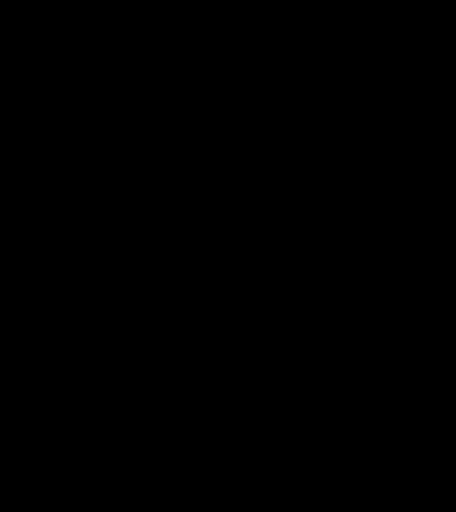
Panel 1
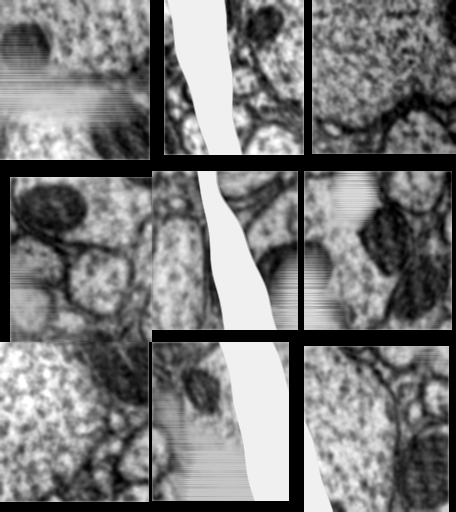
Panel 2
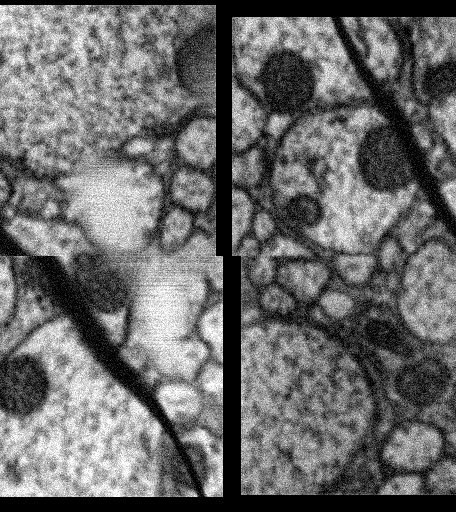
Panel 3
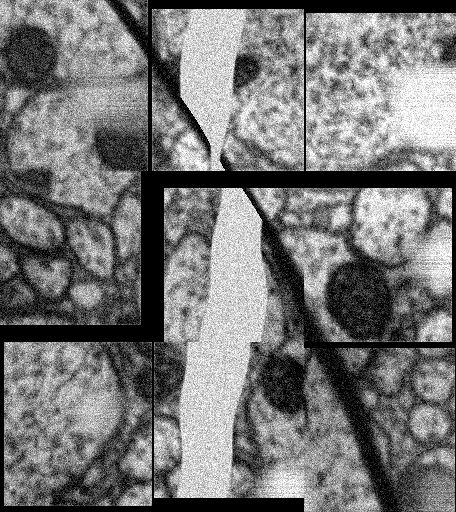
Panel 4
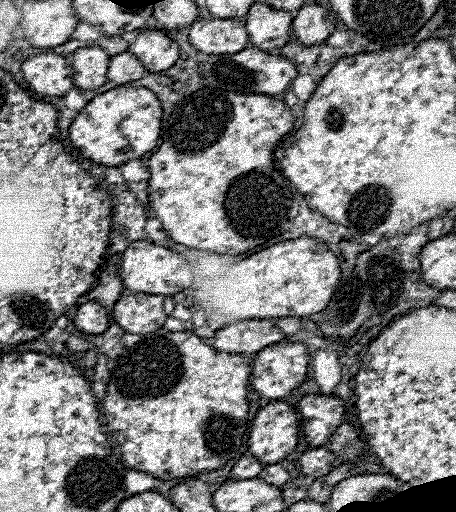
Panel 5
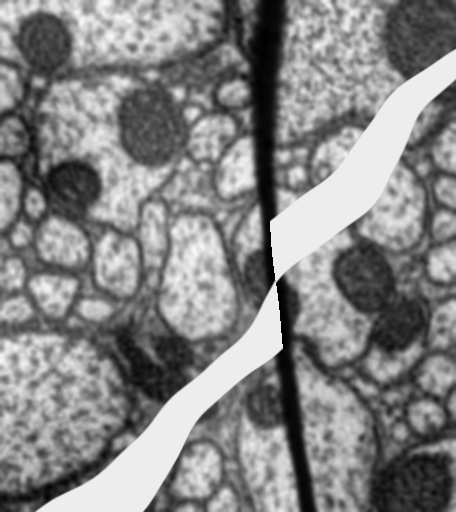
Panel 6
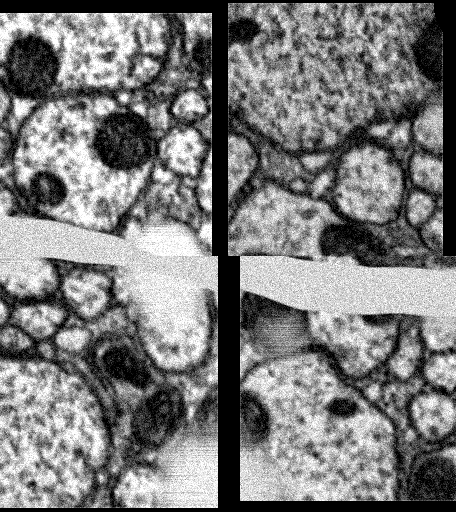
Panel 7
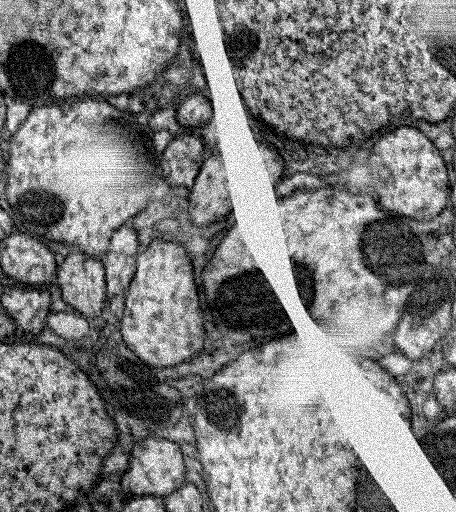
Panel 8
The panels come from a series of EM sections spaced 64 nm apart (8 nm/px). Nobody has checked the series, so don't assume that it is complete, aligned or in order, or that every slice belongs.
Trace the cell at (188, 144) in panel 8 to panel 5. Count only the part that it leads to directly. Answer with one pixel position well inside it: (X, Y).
(140, 312)

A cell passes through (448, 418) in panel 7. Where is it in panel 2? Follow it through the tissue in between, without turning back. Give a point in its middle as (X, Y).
(440, 399)

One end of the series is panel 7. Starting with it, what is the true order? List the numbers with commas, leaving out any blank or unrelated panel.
7, 3, 4, 5, 8, 6, 2

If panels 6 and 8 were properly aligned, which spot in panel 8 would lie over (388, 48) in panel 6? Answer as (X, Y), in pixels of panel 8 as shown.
(435, 47)

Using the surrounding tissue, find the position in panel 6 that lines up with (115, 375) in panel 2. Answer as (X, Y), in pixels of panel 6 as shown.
(144, 370)

